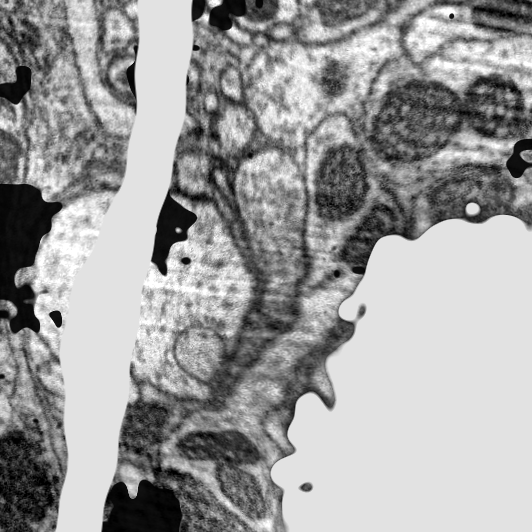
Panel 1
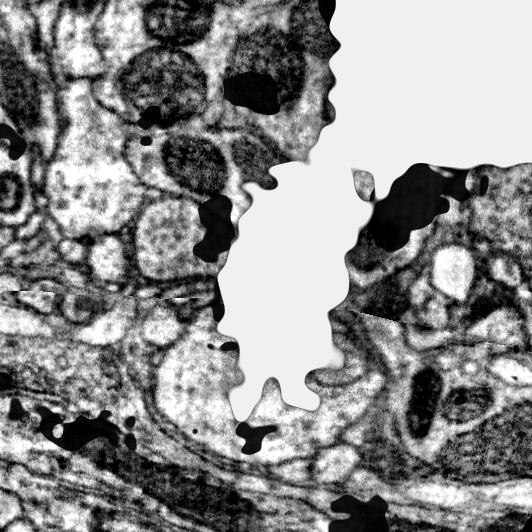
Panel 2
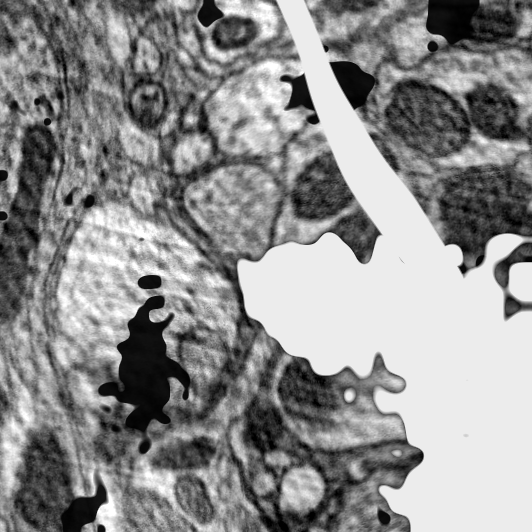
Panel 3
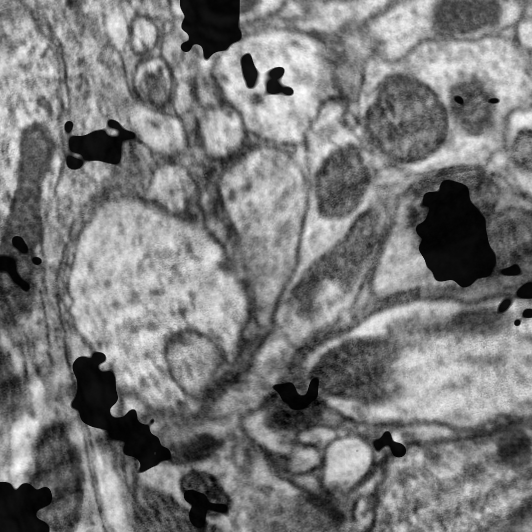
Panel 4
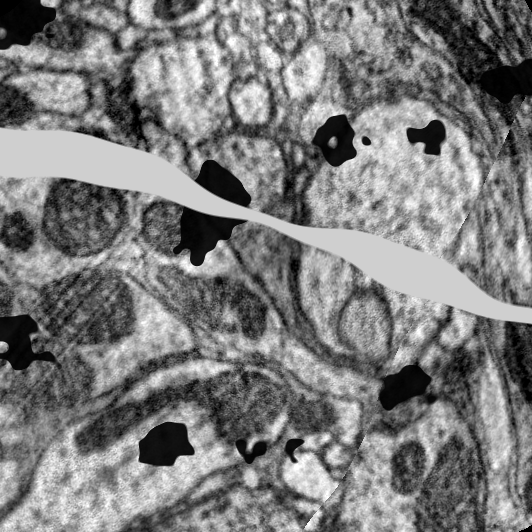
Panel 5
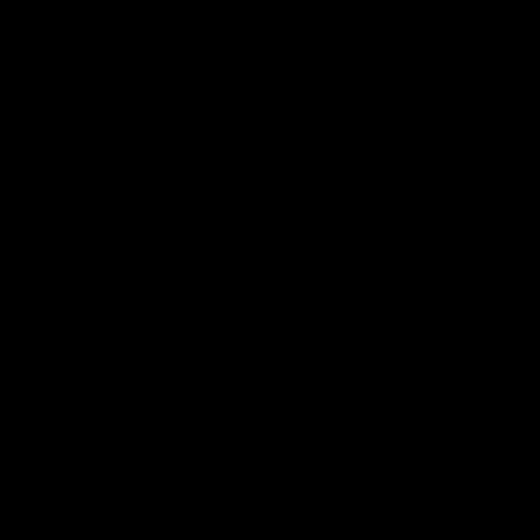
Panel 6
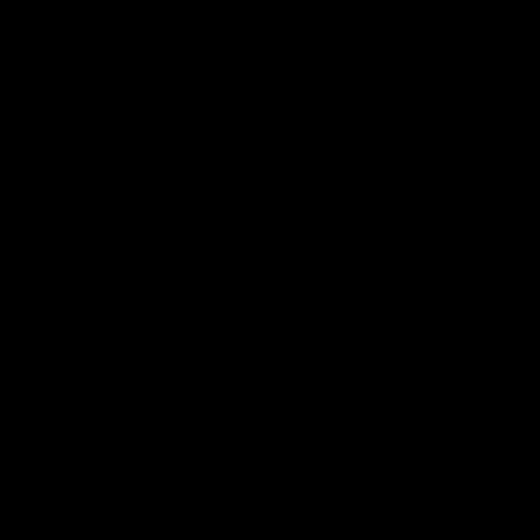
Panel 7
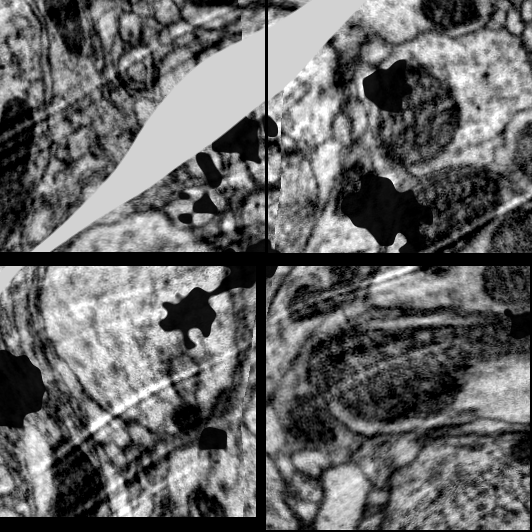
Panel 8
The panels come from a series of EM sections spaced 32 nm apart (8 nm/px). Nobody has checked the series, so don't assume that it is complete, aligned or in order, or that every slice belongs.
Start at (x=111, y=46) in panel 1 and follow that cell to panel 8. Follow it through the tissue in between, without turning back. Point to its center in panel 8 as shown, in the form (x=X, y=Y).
(x=130, y=28)

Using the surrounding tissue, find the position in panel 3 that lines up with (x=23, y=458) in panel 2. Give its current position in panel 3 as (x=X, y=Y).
(x=0, y=92)

